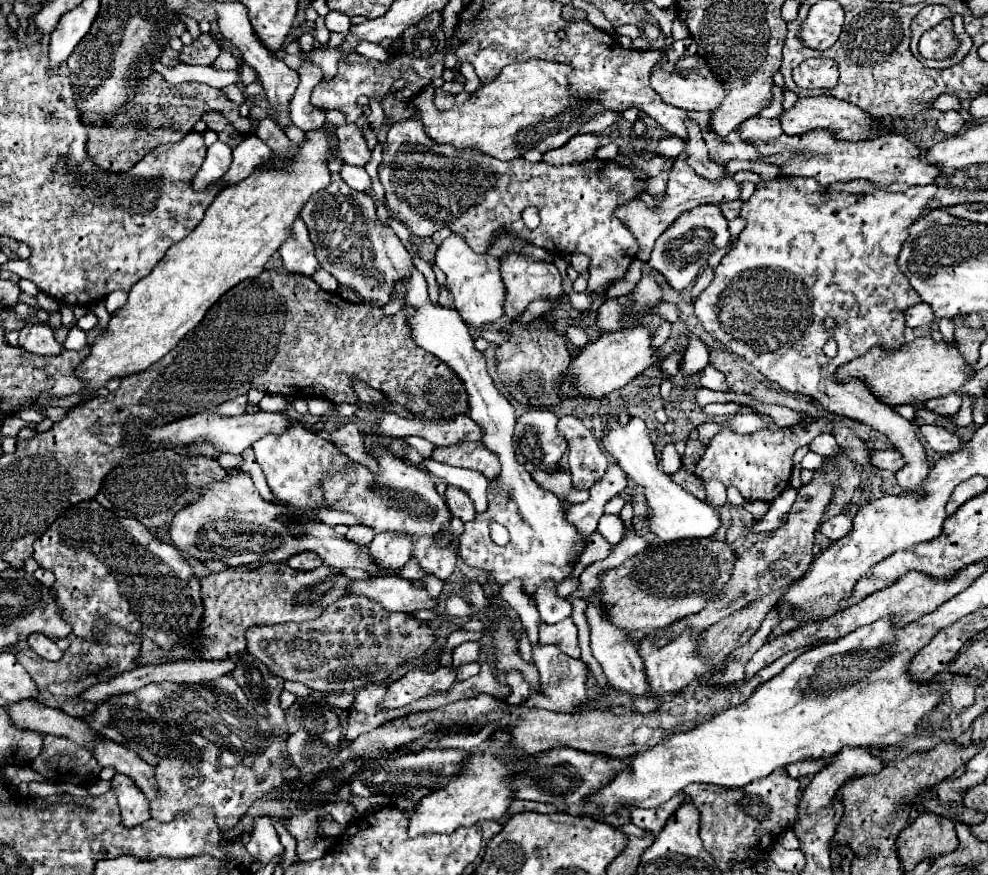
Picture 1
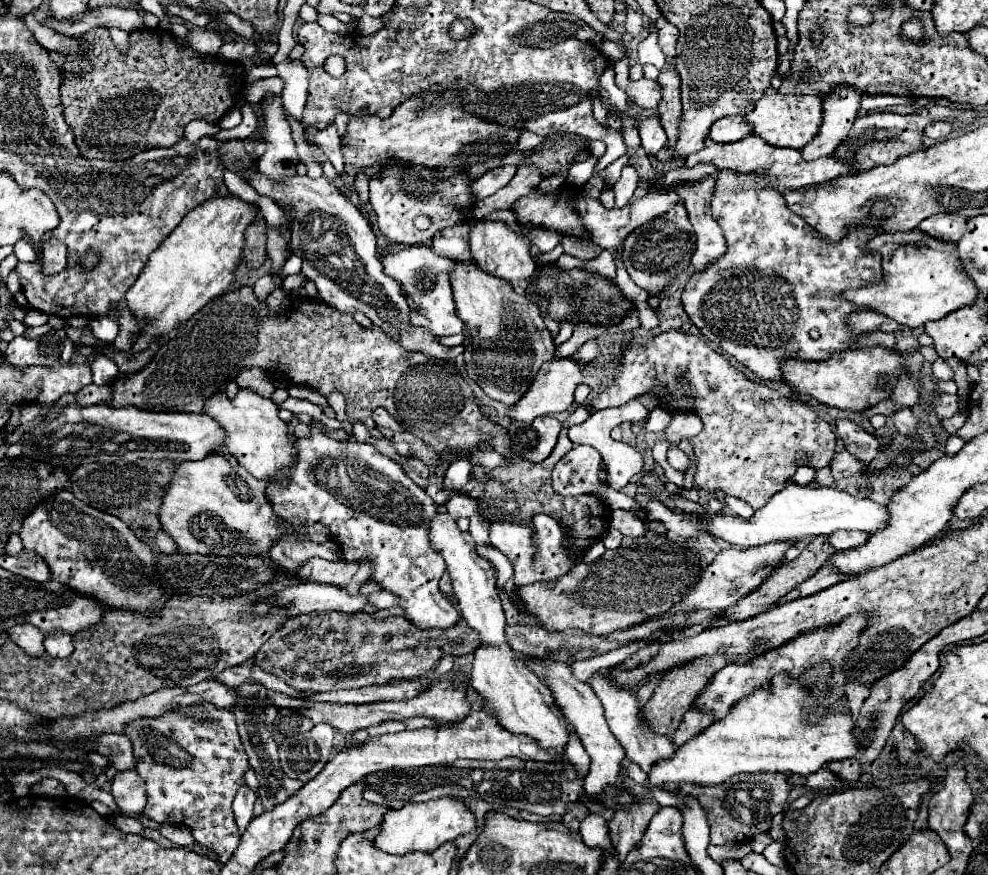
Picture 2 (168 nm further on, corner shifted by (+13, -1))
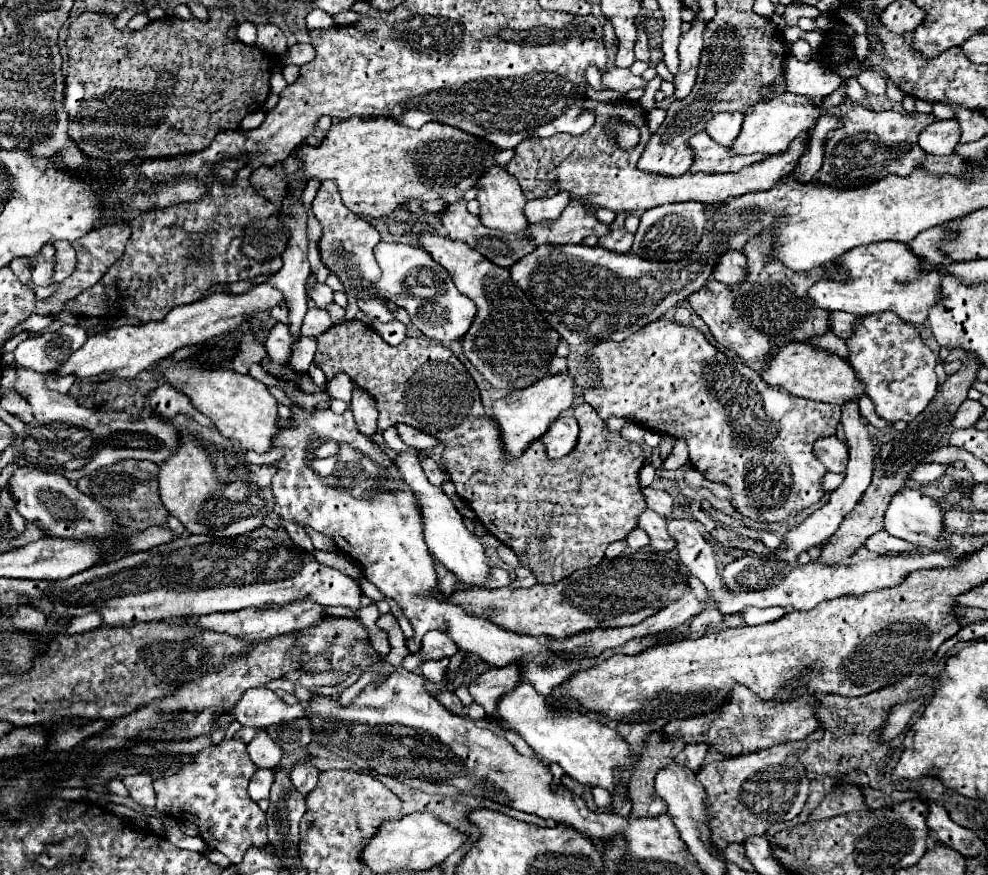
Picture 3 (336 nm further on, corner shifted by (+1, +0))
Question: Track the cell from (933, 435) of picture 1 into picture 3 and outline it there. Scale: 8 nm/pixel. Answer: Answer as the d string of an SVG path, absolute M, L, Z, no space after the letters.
M895 313L867 315L853 325L853 335L845 341L849 349L849 365L863 383L865 395L873 401L875 411L887 423L913 421L937 393L937 353L921 339L915 325L901 321Z

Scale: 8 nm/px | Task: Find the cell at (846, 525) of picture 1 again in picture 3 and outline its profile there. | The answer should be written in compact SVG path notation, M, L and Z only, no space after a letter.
M879 531L875 535L871 535L871 539L867 539L865 547L877 555L887 555L887 553L909 553L909 551L917 551L915 545L897 539L893 535L889 535L887 531Z

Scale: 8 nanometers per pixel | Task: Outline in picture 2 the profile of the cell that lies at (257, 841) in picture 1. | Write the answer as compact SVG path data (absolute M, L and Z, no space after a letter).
M243 786L243 788L237 792L235 800L233 800L233 812L235 812L237 826L239 826L239 834L245 832L247 824L249 824L251 818L253 818L253 804L255 804L255 800L257 800L257 796L255 796L247 786Z

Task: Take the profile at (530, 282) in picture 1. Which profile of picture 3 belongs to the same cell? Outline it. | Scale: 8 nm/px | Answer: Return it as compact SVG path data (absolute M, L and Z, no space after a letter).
M489 167L475 183L479 189L477 201L481 207L481 223L489 229L523 233L527 219L523 207L527 199L521 193L519 183L503 167Z

